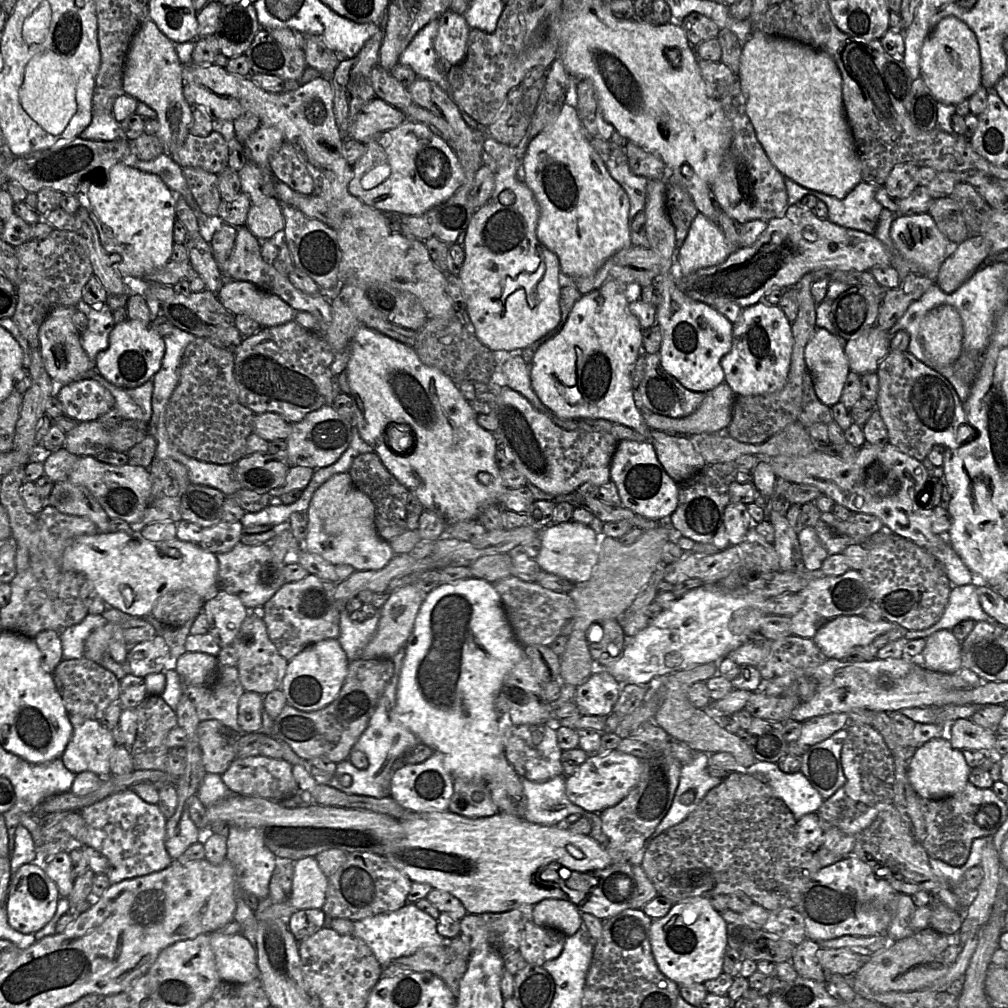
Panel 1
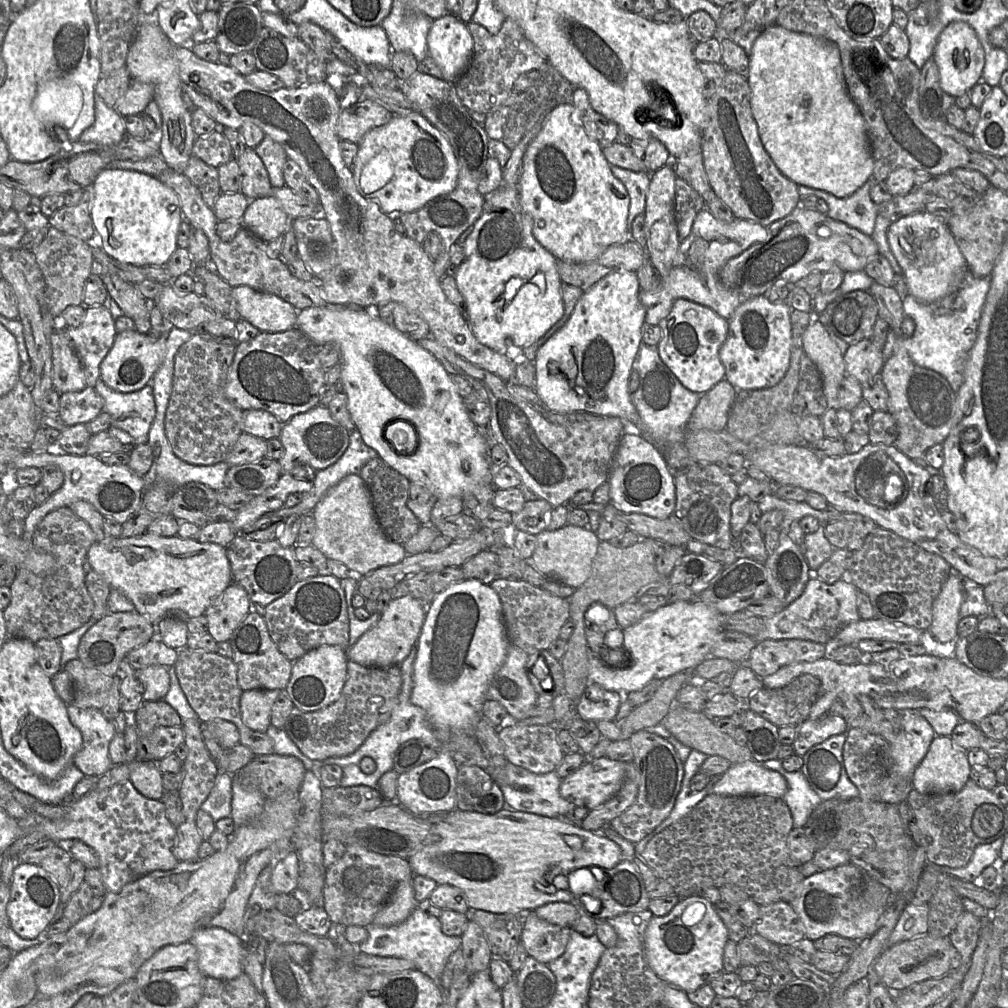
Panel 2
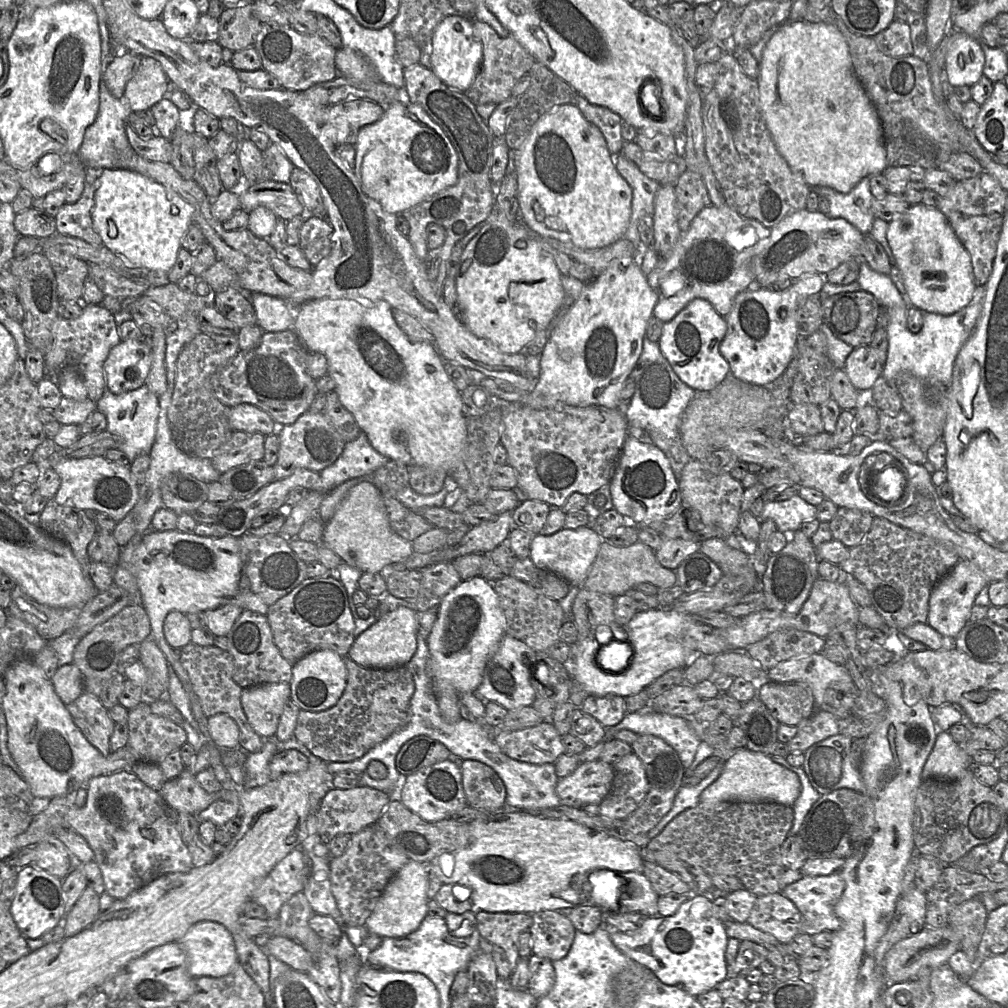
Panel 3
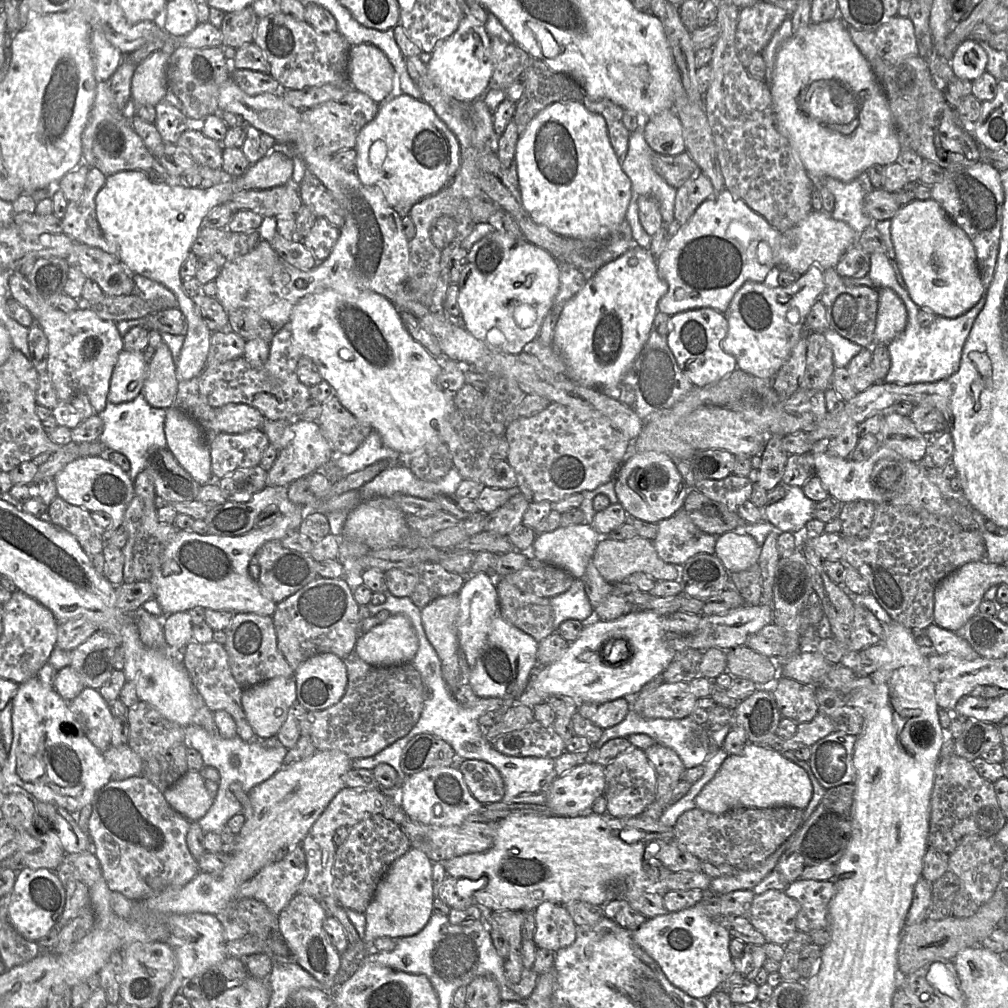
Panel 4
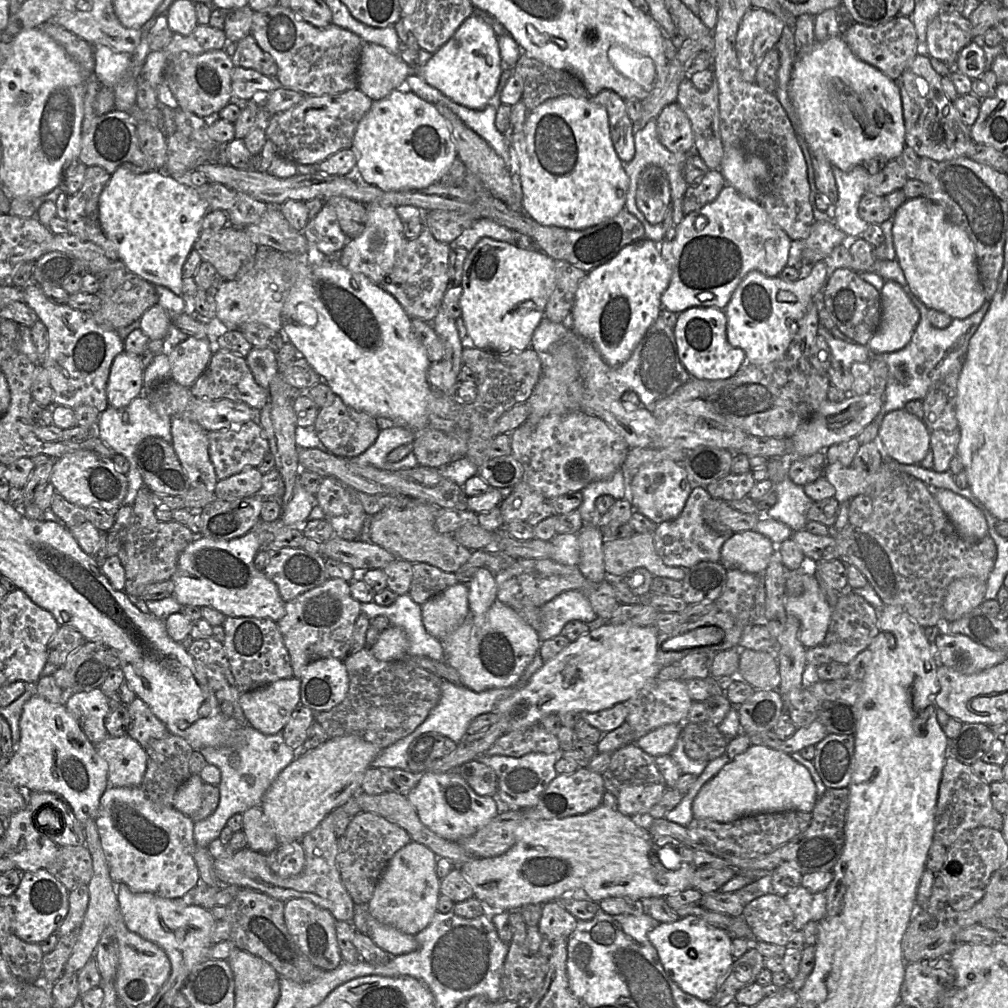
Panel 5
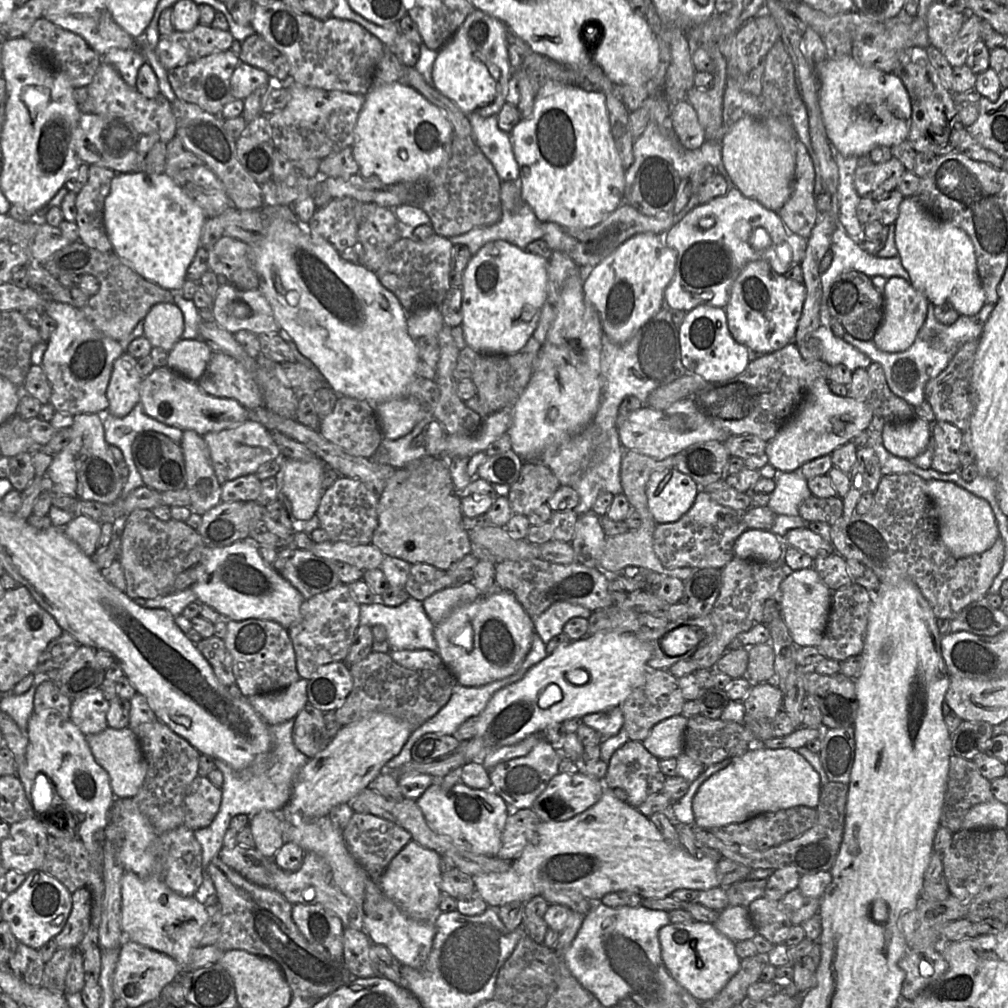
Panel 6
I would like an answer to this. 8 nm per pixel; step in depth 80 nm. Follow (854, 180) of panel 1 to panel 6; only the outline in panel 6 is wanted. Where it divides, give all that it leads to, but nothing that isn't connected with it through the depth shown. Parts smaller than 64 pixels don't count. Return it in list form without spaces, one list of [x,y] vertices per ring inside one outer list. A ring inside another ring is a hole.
[[[852,55],[826,59],[817,69],[819,102],[827,137],[834,151],[861,157],[877,146],[892,147],[907,140],[912,107],[909,94],[894,73],[860,65]]]

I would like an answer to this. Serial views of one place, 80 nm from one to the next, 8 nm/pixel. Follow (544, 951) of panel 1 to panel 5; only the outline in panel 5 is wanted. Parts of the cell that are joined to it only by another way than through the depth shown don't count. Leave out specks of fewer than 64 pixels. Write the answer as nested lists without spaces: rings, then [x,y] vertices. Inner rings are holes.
[[[555,901],[542,905],[538,929],[543,937],[557,941],[568,939],[576,927],[577,919]]]

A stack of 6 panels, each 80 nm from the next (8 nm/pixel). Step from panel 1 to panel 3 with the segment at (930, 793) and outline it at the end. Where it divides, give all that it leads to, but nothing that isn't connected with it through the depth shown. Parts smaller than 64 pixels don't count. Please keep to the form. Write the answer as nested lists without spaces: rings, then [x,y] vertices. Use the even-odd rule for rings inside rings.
[[[939,731],[934,747],[923,767],[923,781],[931,778],[957,780],[972,763],[972,758],[948,732]]]

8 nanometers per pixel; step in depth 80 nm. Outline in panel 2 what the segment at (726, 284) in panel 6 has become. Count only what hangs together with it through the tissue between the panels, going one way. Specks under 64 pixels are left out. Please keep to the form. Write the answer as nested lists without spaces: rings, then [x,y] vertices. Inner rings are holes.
[[[708,209],[700,211],[694,220],[689,236],[680,243],[678,254],[667,278],[661,280],[660,284],[653,290],[640,290],[639,300],[646,309],[646,324],[659,325],[659,323],[670,314],[674,302],[678,299],[687,299],[708,307],[720,317],[729,321],[743,300],[737,292],[733,292],[723,286],[719,273],[731,259],[739,256],[752,245],[764,242],[767,235],[768,229],[758,223],[743,219],[735,219],[732,223],[724,223],[716,219]]]

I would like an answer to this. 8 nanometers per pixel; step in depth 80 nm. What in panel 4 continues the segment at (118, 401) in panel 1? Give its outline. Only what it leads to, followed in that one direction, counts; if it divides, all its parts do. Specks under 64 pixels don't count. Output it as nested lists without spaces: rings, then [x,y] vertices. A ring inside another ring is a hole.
[[[142,391],[127,402],[116,404],[108,401],[105,409],[97,414],[104,424],[99,441],[106,450],[120,452],[129,459],[130,469],[127,473],[132,481],[146,468],[151,450],[167,447],[164,430],[166,409],[150,405]]]

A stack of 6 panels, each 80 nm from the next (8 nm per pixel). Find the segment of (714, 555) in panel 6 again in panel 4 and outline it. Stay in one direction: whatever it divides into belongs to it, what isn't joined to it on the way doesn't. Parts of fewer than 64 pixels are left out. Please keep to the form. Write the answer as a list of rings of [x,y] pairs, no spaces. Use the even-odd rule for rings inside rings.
[[[684,508],[671,518],[660,521],[657,527],[653,545],[666,563],[683,565],[696,554],[714,554],[718,537],[702,532]]]

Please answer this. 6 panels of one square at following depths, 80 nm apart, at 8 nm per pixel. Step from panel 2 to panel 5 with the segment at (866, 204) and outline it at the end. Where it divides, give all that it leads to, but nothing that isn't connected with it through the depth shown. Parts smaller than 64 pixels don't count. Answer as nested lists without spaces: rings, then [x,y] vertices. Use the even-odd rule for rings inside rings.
[[[864,164],[850,171],[833,167],[833,173],[838,189],[838,200],[835,207],[830,207],[832,220],[848,239],[859,238],[869,225],[859,216],[858,207],[861,198],[867,193],[870,174]]]

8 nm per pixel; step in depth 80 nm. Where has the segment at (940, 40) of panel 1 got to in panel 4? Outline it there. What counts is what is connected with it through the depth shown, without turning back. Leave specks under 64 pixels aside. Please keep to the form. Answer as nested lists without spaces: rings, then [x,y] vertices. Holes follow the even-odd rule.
[[[965,39],[955,50],[951,66],[957,78],[975,81],[985,71],[988,56],[977,41]]]

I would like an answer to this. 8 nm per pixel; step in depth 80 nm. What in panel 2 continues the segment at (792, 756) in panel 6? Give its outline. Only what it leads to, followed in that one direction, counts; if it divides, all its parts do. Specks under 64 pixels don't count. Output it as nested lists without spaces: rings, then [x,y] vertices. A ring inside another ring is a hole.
[[[753,759],[732,764],[712,792],[724,796],[770,795],[783,798],[788,790],[785,777]]]

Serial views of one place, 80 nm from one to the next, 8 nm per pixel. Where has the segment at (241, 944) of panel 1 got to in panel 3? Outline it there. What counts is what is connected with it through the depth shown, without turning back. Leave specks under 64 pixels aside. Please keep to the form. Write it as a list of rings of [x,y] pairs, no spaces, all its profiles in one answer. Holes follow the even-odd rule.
[[[214,921],[195,923],[178,941],[188,959],[193,977],[221,977],[238,962],[234,937],[226,927]]]

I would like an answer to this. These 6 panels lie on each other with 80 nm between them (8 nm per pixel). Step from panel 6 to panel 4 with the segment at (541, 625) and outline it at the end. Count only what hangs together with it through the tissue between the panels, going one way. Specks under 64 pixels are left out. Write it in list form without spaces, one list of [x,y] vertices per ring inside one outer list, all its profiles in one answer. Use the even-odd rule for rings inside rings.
[[[576,579],[566,592],[550,598],[550,604],[554,612],[556,632],[560,624],[566,620],[588,622],[596,618],[582,580]]]

